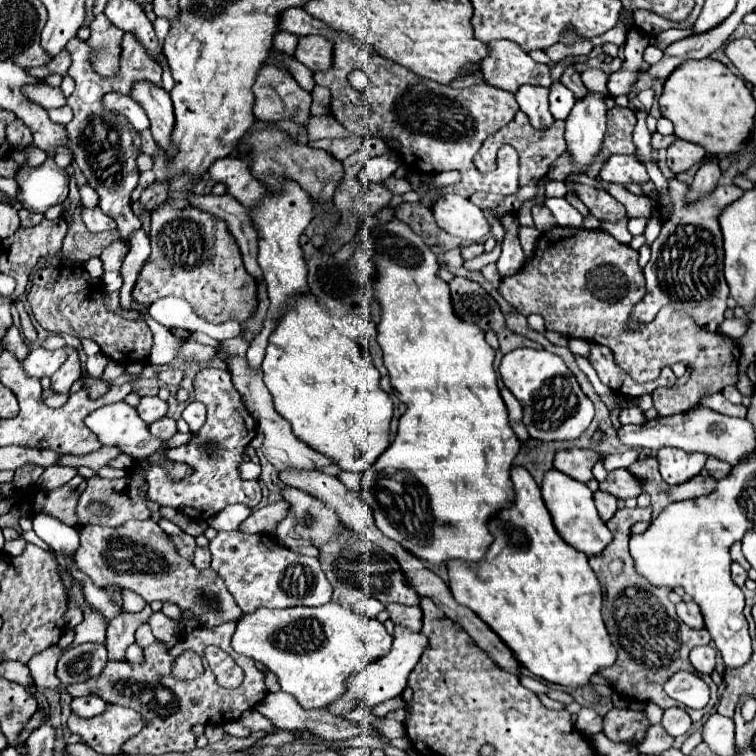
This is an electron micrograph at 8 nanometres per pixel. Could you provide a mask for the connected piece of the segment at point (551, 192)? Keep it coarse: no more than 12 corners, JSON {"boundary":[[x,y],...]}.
{"boundary":[[549,181],[545,197],[565,197],[564,181]]}

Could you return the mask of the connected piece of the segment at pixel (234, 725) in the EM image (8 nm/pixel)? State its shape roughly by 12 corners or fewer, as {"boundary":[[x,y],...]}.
{"boundary":[[239,720],[223,724],[227,736],[249,738],[247,730]]}

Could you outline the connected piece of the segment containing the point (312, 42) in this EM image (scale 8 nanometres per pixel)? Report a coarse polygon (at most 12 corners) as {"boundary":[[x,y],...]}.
{"boundary":[[323,36],[299,38],[295,58],[309,70],[333,64],[331,42]]}

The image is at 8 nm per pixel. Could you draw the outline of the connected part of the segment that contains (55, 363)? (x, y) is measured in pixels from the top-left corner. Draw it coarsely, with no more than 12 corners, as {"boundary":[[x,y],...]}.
{"boundary":[[37,348],[23,360],[29,376],[53,376],[65,360],[55,352]]}

